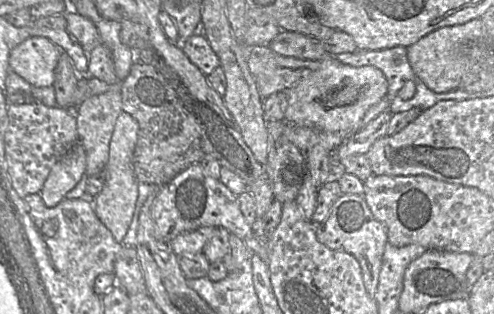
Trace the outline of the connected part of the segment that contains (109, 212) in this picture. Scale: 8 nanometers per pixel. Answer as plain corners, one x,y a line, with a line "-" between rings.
122,111
117,118
109,146
109,159
105,167
105,185
93,199
94,211
100,221
111,232
116,242
122,243
138,198
138,180
133,170
133,154
138,139
138,122
130,114

